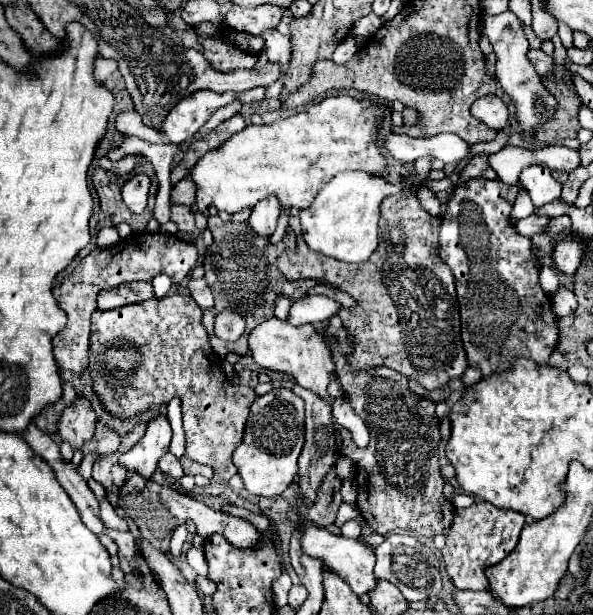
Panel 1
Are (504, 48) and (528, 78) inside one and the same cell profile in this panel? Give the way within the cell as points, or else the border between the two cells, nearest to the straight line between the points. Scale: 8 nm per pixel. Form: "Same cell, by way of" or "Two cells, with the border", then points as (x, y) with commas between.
Same cell, by way of (510, 65)

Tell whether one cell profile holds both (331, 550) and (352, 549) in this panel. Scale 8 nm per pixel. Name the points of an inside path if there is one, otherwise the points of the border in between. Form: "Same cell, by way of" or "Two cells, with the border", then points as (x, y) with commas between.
Same cell, by way of (341, 550)

